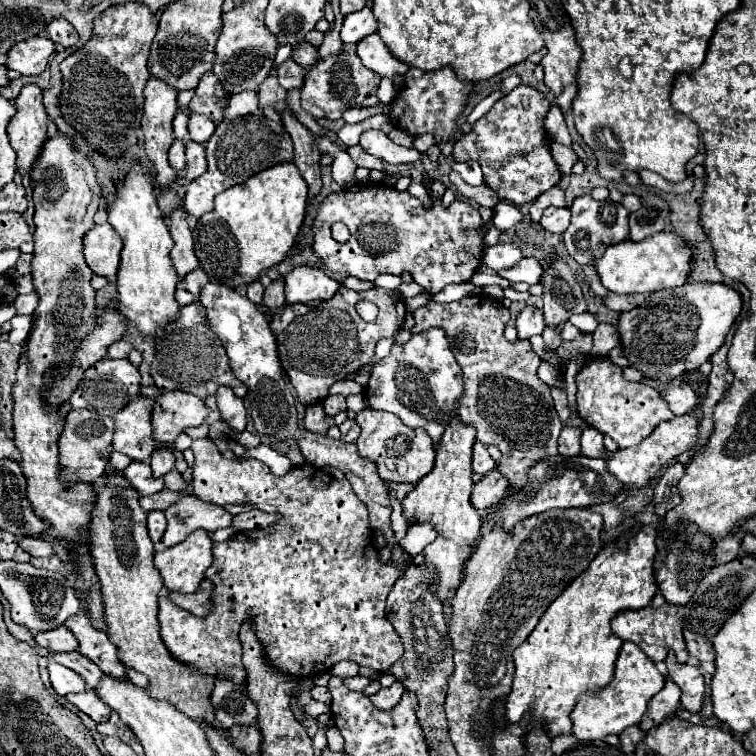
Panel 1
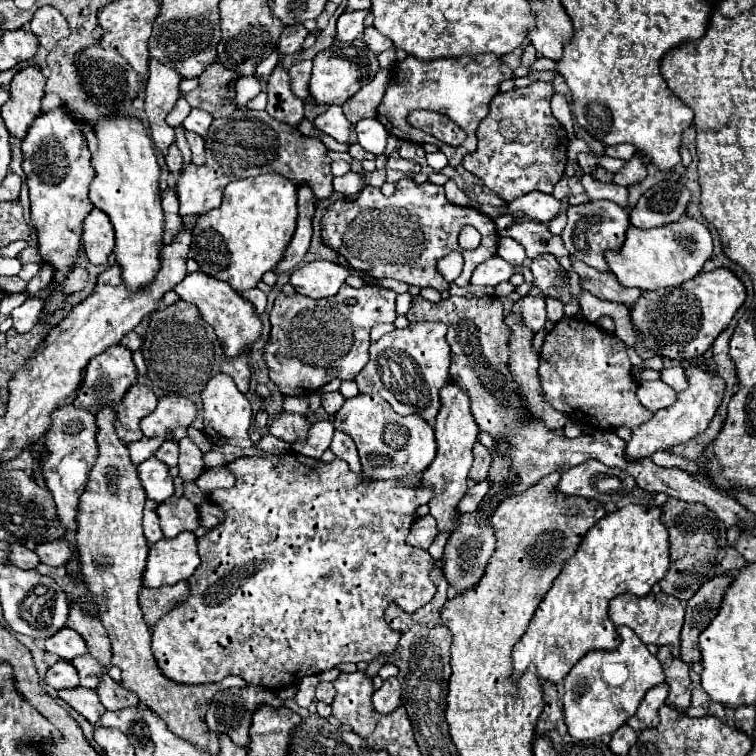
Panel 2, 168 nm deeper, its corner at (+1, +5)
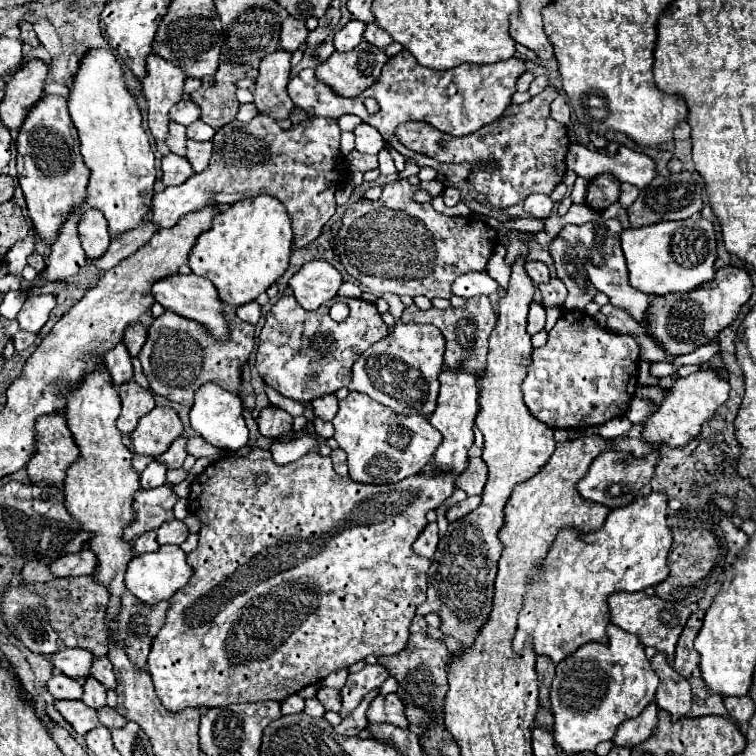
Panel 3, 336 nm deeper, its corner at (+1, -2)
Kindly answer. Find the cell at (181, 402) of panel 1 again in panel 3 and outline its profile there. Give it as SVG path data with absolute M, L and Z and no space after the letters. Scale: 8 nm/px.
M162 406L154 408L148 412L136 426L132 438L132 446L136 454L148 454L148 456L158 456L162 454L174 438L182 436L182 420L176 410Z

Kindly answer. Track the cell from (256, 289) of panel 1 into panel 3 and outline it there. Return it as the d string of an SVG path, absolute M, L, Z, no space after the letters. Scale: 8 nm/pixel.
M250 302L250 304L242 304L240 308L236 308L236 314L240 320L246 320L250 324L256 324L260 318L260 304L258 302Z

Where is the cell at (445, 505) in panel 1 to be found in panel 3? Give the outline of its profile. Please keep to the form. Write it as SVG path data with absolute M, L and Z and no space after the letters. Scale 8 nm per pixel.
M444 370L440 374L440 396L438 396L438 406L434 414L430 416L432 426L442 434L442 444L438 446L434 454L436 462L436 472L444 474L460 474L468 466L468 450L474 444L474 418L478 414L478 382L472 374L466 374L462 370Z

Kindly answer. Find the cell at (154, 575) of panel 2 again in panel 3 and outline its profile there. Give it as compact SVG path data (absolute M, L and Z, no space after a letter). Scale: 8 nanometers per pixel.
M160 546L156 552L134 556L126 570L126 588L146 604L156 604L162 600L170 600L176 590L184 588L190 580L190 564L186 562L186 554L180 546Z

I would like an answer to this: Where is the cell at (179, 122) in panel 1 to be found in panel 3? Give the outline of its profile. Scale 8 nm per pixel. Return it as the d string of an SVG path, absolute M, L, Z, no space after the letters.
M188 98L180 100L180 102L170 110L170 120L172 120L172 122L178 122L178 124L182 124L182 126L188 126L188 124L196 122L198 118L200 118L198 106L196 106L192 100L188 100Z

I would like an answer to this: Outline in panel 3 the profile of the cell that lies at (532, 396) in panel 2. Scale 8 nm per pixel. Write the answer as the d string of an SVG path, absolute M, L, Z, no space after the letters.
M526 254L516 260L512 266L512 276L510 276L510 286L500 300L500 310L498 310L498 324L494 332L490 334L490 352L488 352L488 368L486 376L480 380L480 412L476 416L476 426L484 434L484 452L482 460L488 464L488 482L482 492L482 504L470 512L466 518L460 518L458 522L450 522L446 536L440 540L438 550L434 554L432 566L428 570L428 598L424 604L418 606L418 614L426 616L428 612L438 612L442 616L442 626L440 630L444 632L444 642L450 650L450 654L458 654L462 648L470 646L480 630L480 626L486 622L490 614L490 604L492 604L492 594L494 594L494 576L498 570L498 558L502 554L502 542L498 540L498 528L502 526L504 520L504 506L512 494L512 488L528 478L532 478L552 456L554 452L554 438L552 438L552 428L546 426L544 422L532 418L528 406L524 404L522 398L522 382L526 378L526 370L530 366L530 352L534 350L530 342L530 334L526 332L526 318L528 318L528 308L534 298L534 282L524 270L524 260Z

